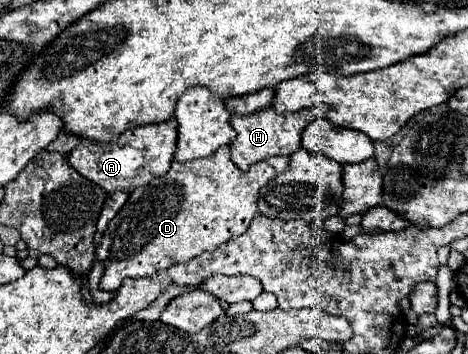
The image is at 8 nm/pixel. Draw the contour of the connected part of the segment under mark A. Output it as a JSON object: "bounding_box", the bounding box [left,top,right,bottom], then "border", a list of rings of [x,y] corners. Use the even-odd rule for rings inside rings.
{"bounding_box":[68,120,176,192],"border":[[[166,120],[162,124],[146,124],[126,130],[124,146],[80,140],[80,144],[70,152],[68,162],[78,174],[92,180],[106,192],[132,192],[140,186],[146,186],[152,178],[162,176],[166,174],[166,170],[170,170],[172,156],[176,152],[176,130],[176,120]]]}

